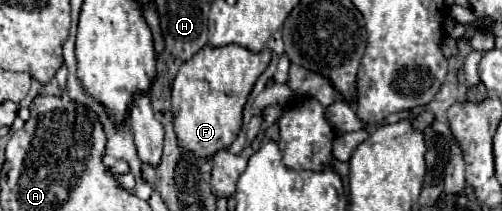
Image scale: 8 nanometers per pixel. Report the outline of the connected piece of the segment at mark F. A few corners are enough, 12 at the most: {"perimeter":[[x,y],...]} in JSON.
{"perimeter":[[202,47],[172,85],[178,145],[212,159],[270,51]]}

